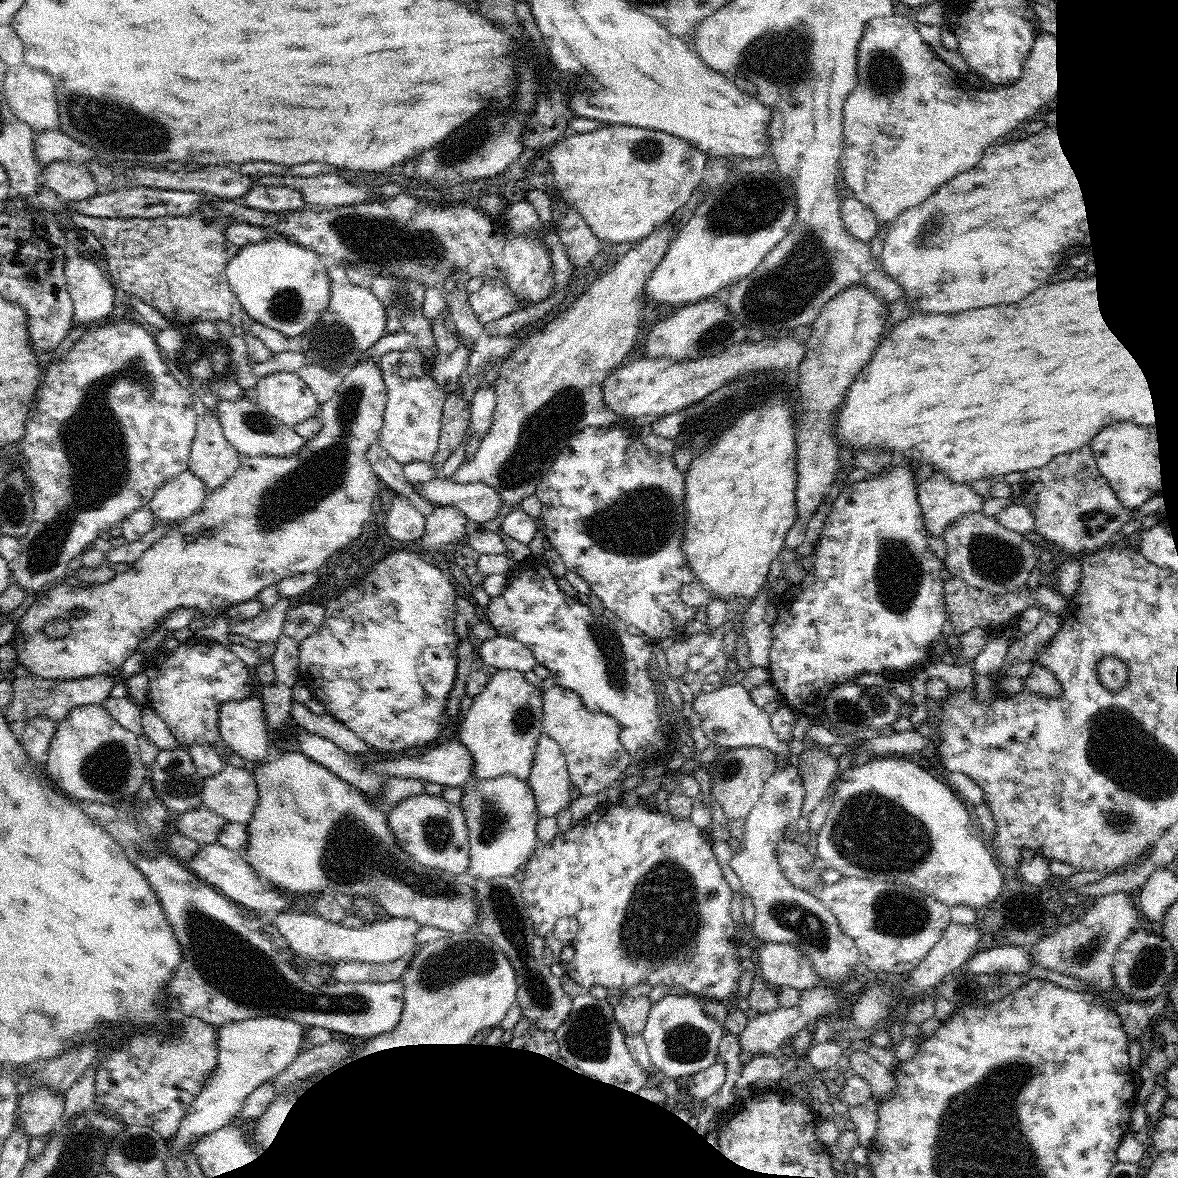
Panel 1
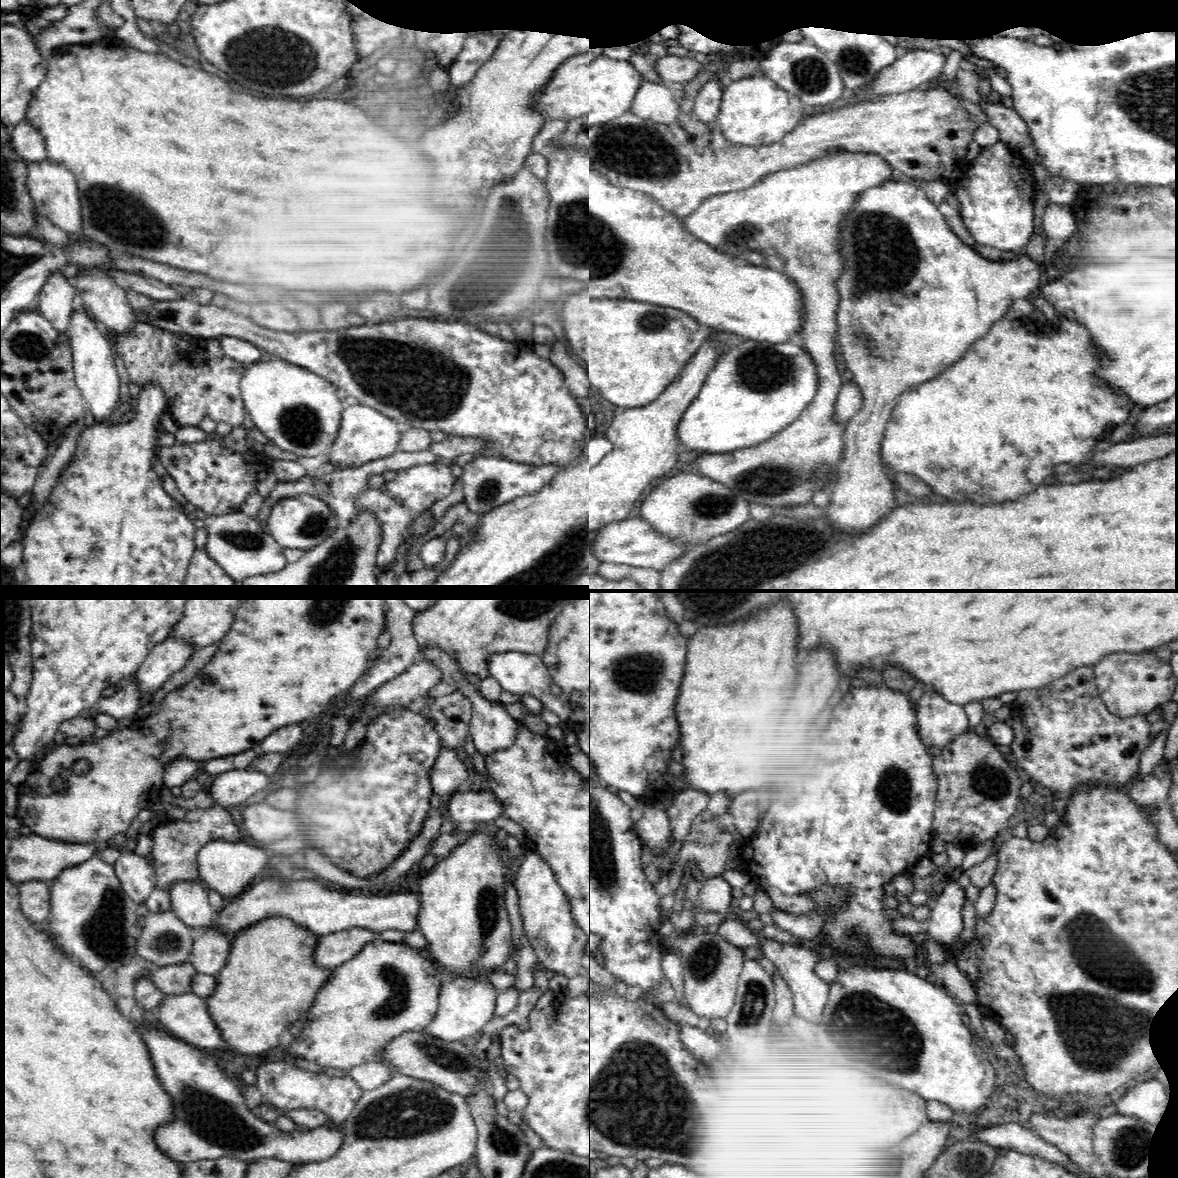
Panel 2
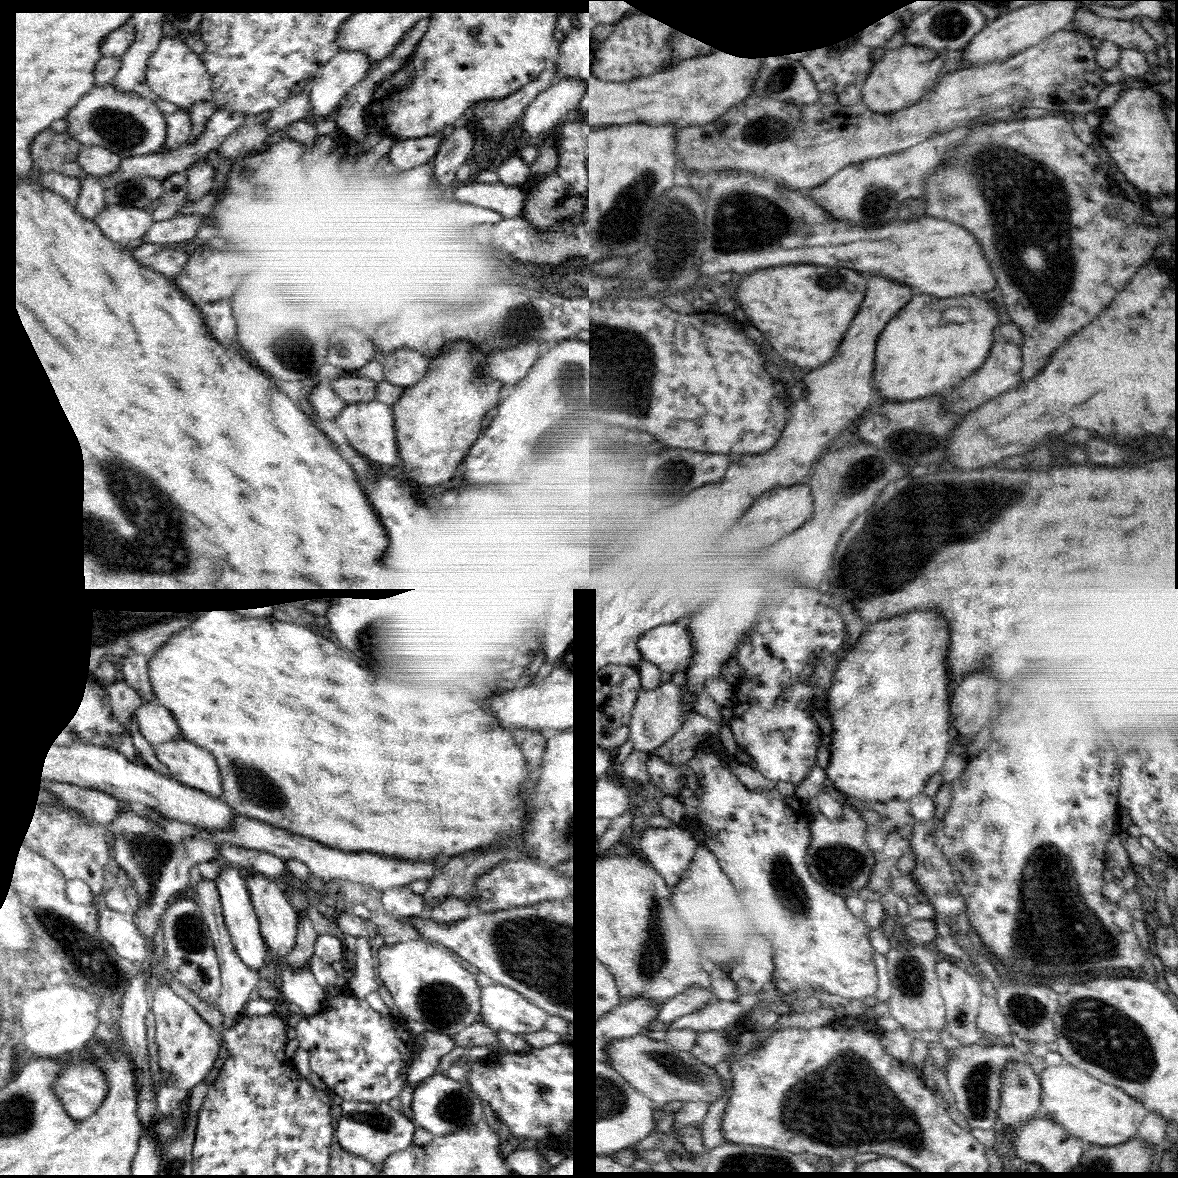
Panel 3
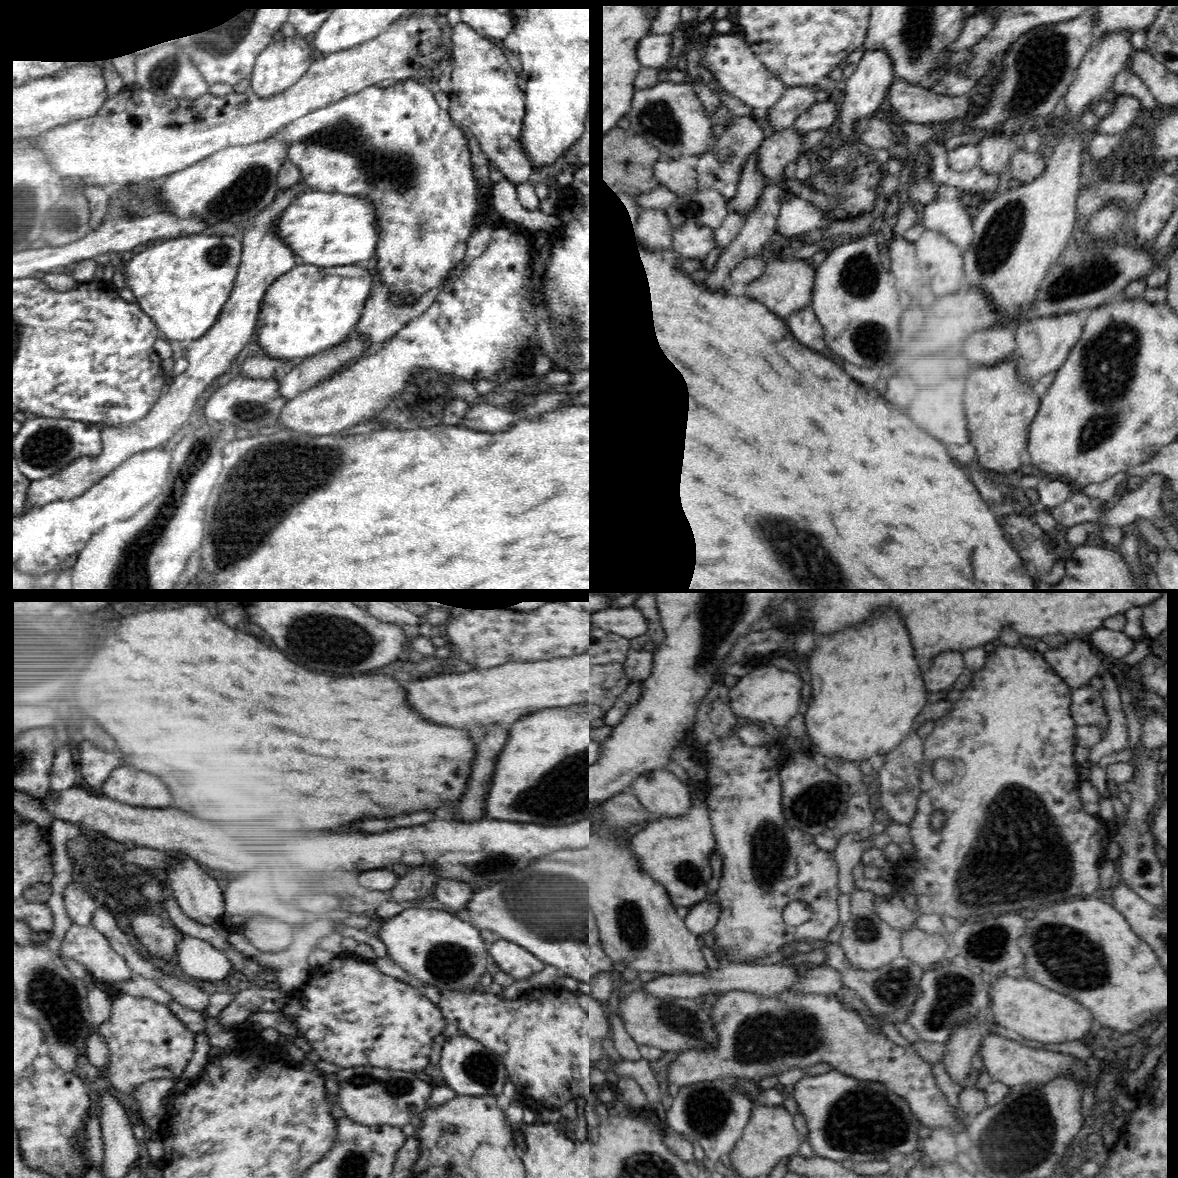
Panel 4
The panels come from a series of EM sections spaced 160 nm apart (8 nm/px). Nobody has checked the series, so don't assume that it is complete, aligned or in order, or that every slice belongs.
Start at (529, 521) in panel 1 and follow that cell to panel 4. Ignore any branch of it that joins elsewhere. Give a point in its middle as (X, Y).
(626, 621)

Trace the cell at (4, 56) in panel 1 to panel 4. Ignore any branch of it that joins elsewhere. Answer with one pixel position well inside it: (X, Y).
(98, 766)

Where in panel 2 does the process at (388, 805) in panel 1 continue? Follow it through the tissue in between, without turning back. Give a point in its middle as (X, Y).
(334, 950)

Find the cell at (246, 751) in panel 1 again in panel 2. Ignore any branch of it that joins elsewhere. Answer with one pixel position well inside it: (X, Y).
(227, 867)

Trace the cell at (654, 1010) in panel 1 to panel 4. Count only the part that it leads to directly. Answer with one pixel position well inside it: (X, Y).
(851, 1121)

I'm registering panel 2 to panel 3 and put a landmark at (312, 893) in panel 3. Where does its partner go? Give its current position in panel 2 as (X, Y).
(171, 310)

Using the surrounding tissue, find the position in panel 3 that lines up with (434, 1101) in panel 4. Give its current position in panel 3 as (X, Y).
(411, 1143)

